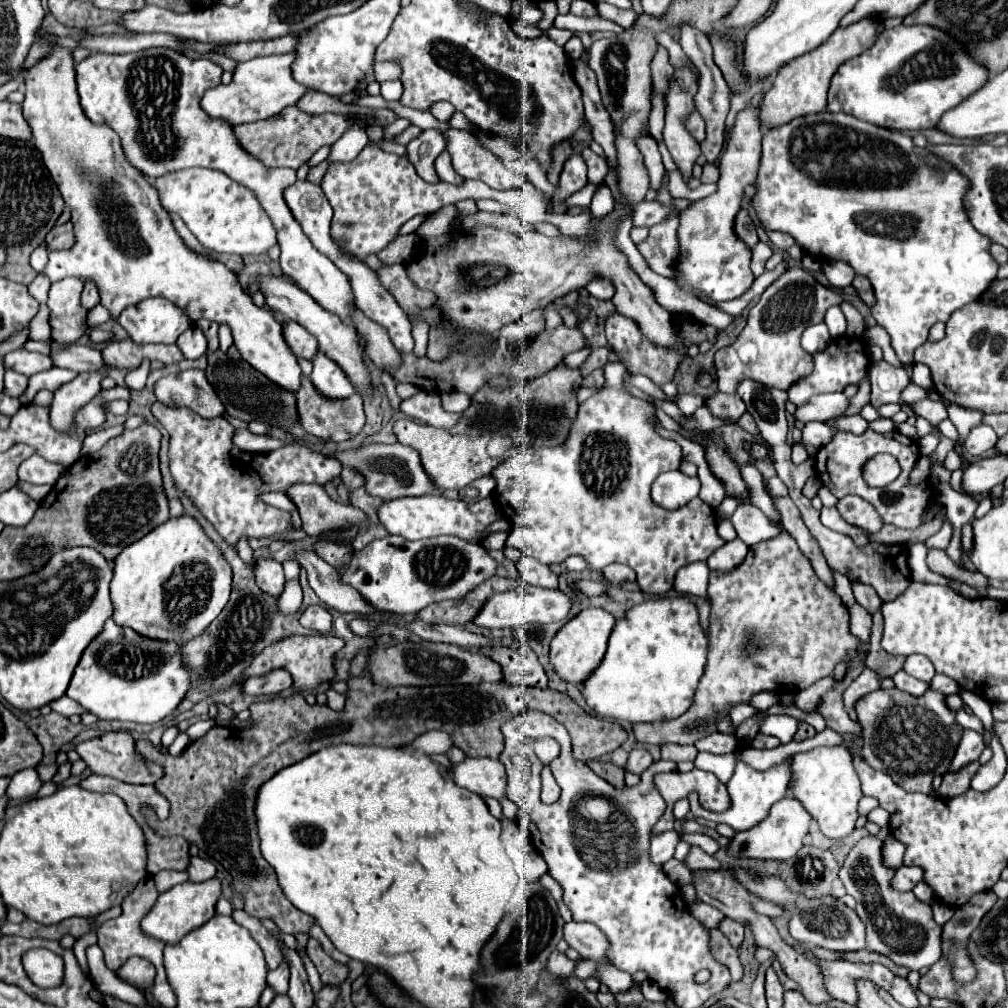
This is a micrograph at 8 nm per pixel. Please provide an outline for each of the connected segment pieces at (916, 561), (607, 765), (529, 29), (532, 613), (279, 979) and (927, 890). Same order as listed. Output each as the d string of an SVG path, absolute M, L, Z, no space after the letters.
M918 542L910 546L908 551L907 564L913 581L948 585L949 578L928 568L925 560L928 552L924 542Z
M588 762L588 766L598 774L602 776L606 782L614 784L614 786L624 786L624 770L612 762Z
M514 20L514 22L512 22L512 30L514 30L514 32L516 32L520 38L524 38L524 40L540 36L540 30L538 30L536 26L530 26L530 24L522 24L522 20Z
M520 584L514 590L492 594L486 600L486 604L480 608L480 612L476 614L472 624L478 628L490 628L492 630L492 628L520 628L524 624L534 624L534 622L540 622L540 624L560 622L568 616L570 606L572 606L570 598L566 594L562 594L560 590L548 590L548 588Z
M282 960L282 964L268 972L268 984L278 992L278 994L286 994L286 988L288 988L288 980L290 980L290 968L288 968L288 962Z
M920 881L914 888L913 893L922 902L932 903L935 900L935 894L932 889L924 882Z

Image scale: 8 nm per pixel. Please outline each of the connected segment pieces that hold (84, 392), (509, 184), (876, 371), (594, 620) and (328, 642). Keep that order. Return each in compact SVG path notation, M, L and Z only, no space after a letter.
M82 372L72 382L58 388L54 392L50 410L50 422L54 424L54 428L68 428L76 408L88 404L102 390L100 382L104 378L108 378L108 372Z
M450 128L446 130L446 136L446 150L454 162L454 170L462 178L482 180L484 184L496 190L512 190L526 184L526 178L522 174L504 168L502 160L490 150L486 150L474 134Z
M886 360L874 362L874 366L870 368L870 384L872 384L870 404L874 404L874 408L888 403L907 405L900 398L900 392L908 386L908 374L904 368L892 366Z
M586 608L572 620L568 620L558 634L552 638L550 644L550 662L556 668L556 672L570 684L582 684L586 676L602 662L606 654L608 636L616 624L616 618L606 612L604 608Z
M312 634L312 636L290 636L266 648L266 652L254 658L254 664L246 670L246 678L250 676L264 676L264 672L272 672L276 668L284 668L294 676L296 690L310 690L316 688L320 682L328 682L334 676L334 662L336 653L345 645L343 639L330 634Z

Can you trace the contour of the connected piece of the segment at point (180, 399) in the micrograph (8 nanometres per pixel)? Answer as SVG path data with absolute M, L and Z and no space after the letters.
M186 370L160 378L156 382L156 398L172 408L186 406L202 418L218 418L226 414L222 400L208 384L202 370Z

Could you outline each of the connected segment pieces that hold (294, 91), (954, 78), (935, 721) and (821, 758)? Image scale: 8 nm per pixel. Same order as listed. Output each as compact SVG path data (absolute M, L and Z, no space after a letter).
M294 52L278 54L278 56L264 56L264 58L252 58L248 62L240 62L232 82L228 86L220 84L216 88L210 88L202 98L202 108L208 116L230 120L230 124L246 124L270 118L284 110L286 106L296 104L306 92L310 92L308 86L298 84L292 78L292 62L296 60Z
M896 26L882 30L876 42L856 58L846 60L832 78L828 92L828 110L852 114L864 122L894 128L894 130L924 130L934 128L944 112L956 108L970 94L980 90L990 78L986 66L976 62L966 48L952 38L948 32L942 32L934 26Z
M898 688L874 690L856 704L858 722L862 726L862 758L880 772L886 772L894 784L906 792L932 792L932 778L942 776L958 748L964 728L956 722L956 710L950 710L946 696L928 688L922 696L906 694Z
M818 746L808 752L800 752L792 760L792 796L804 804L804 808L818 822L820 830L828 838L844 838L854 830L858 820L860 780L852 764L852 756L844 746Z

